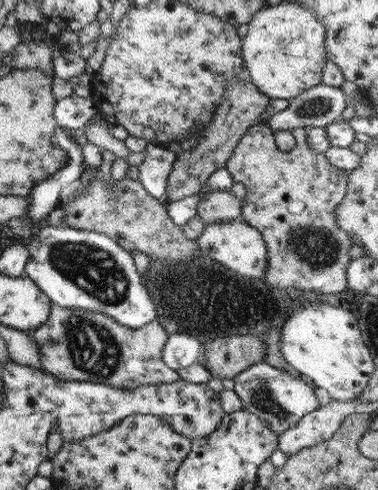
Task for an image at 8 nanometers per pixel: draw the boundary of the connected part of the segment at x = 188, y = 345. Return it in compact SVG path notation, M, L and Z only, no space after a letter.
M183 333L167 334L161 351L162 361L170 368L177 369L192 365L198 357L198 340Z

